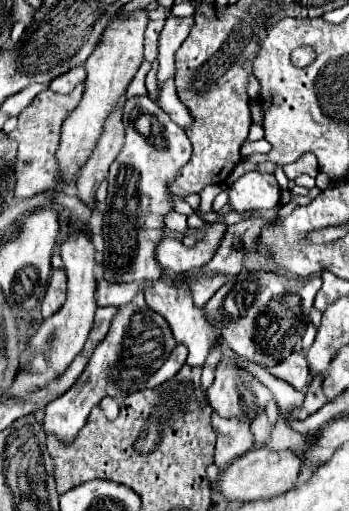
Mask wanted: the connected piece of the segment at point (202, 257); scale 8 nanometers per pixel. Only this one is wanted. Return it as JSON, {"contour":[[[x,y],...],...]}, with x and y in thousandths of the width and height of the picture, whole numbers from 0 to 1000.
{"contour":[[[607,436],[585,468],[550,483],[533,483],[510,468],[470,468],[464,479],[453,479],[453,515],[470,519],[470,526],[487,526],[499,534],[539,530],[539,526],[573,526],[613,503],[648,452],[653,452],[653,440]]]}

